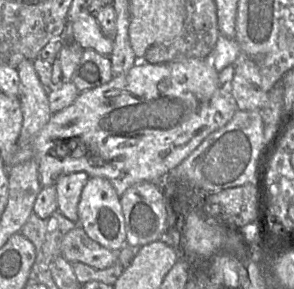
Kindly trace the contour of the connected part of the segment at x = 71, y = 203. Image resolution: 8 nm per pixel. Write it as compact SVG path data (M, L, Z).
M84 172L62 175L55 183L58 209L66 218L78 224L78 204L83 187L89 179Z

